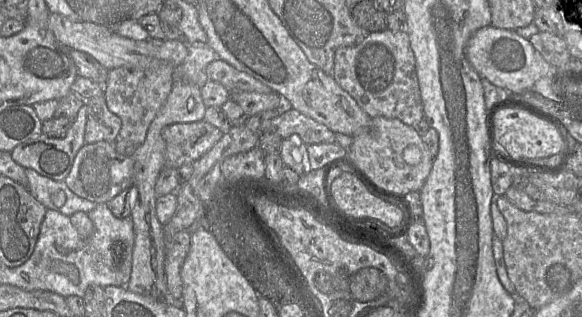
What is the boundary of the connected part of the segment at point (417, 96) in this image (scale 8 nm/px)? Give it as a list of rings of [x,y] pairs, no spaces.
[[[404,30],[372,32],[356,46],[337,49],[332,77],[371,118],[396,118],[411,126],[424,118],[415,56]]]

